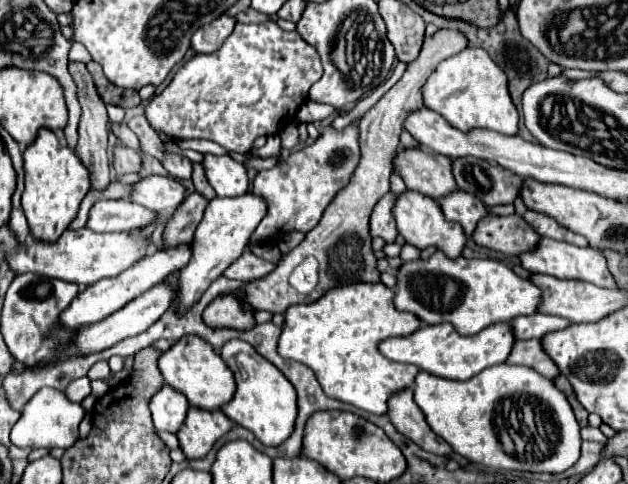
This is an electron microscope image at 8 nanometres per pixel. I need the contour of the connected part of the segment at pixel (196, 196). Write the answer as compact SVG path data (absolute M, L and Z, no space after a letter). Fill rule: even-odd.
M192 193L188 195L182 205L174 211L174 215L170 217L170 221L166 223L164 229L164 247L178 247L178 245L190 245L194 231L198 227L198 223L204 217L204 209L206 209L208 201L200 195L200 193Z

